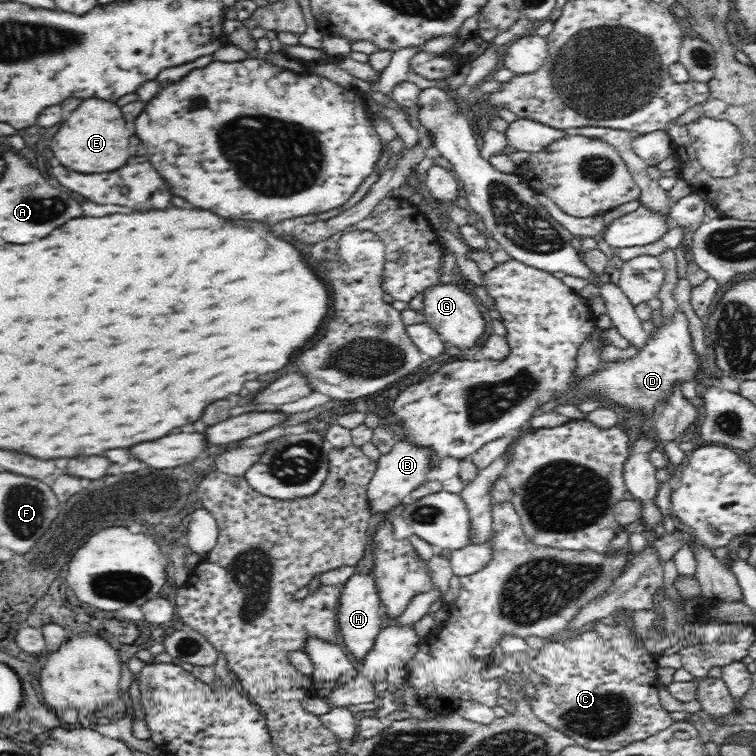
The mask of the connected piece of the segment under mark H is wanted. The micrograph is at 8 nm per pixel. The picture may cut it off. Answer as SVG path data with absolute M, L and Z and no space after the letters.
M369 572L367 575L354 573L354 575L349 578L348 582L341 589L339 602L340 605L337 610L337 630L339 642L344 642L344 648L346 648L347 651L350 652L350 654L352 654L356 660L358 660L358 662L362 662L362 660L366 658L367 652L372 646L374 646L376 637L382 628L382 618L380 617L380 610L378 609L381 600L378 590L375 587L375 580L372 577L372 572Z

